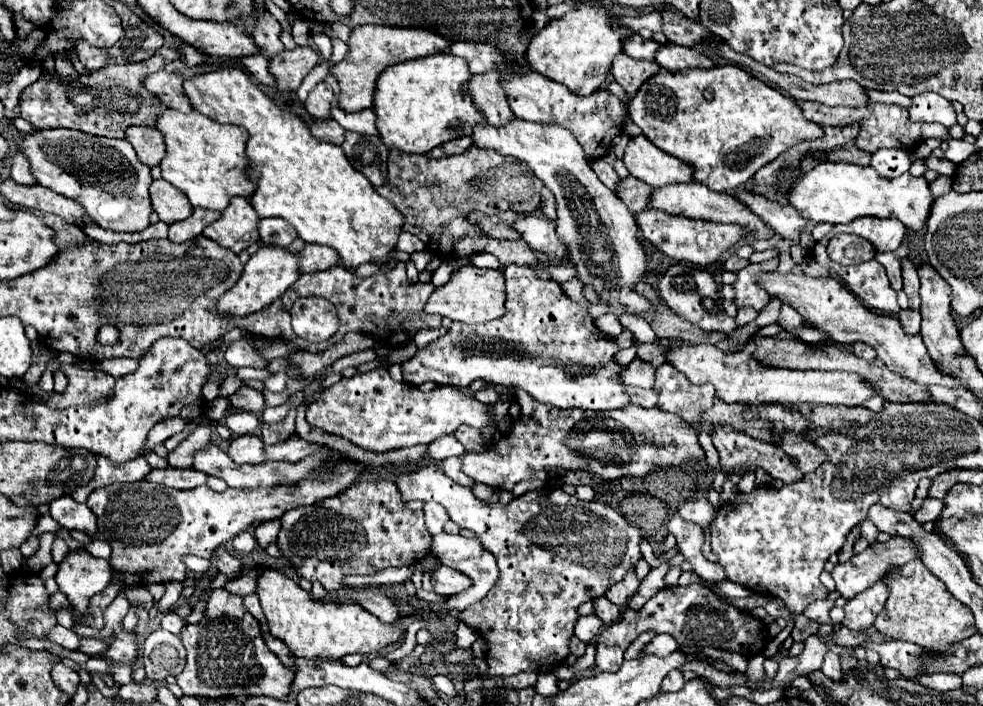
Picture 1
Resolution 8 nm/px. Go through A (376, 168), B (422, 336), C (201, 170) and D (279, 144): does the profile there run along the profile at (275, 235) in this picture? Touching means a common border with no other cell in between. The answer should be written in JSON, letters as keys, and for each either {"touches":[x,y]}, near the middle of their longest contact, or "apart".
{"A":"apart","B":"apart","C":"apart","D":{"touches":[283,220]}}

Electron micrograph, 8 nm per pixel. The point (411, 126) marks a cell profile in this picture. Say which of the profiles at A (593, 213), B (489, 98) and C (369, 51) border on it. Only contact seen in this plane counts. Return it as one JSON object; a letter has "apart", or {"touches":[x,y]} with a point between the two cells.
{"A":{"touches":[477,125]},"B":{"touches":[473,101]},"C":{"touches":[395,64]}}

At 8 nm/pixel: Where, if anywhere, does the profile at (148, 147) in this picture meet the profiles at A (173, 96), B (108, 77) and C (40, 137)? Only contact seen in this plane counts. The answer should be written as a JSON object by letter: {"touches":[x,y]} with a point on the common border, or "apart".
{"A":"apart","B":{"touches":[137,125]},"C":{"touches":[136,154]}}

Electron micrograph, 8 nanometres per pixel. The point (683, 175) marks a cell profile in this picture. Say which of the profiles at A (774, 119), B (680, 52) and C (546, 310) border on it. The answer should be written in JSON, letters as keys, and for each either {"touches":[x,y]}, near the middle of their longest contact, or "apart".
{"A":{"touches":[669,154]},"B":"apart","C":"apart"}

